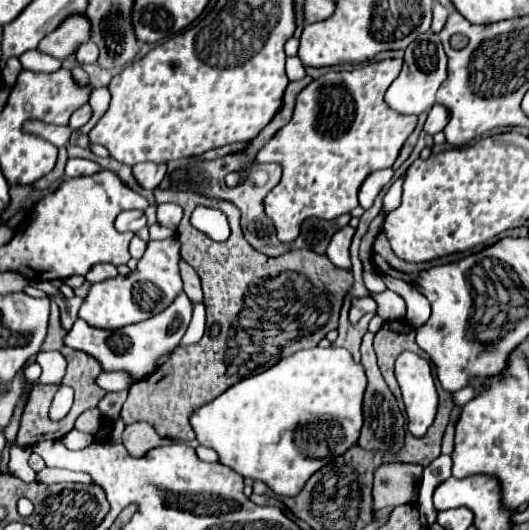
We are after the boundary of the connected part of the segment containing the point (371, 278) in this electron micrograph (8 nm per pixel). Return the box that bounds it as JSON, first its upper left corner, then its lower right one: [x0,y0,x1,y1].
[363,274,385,294]

